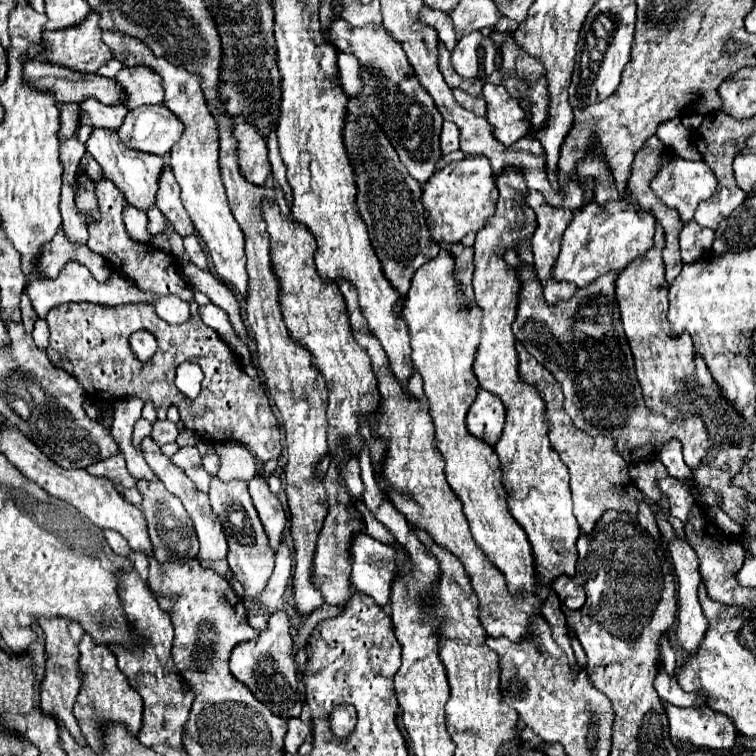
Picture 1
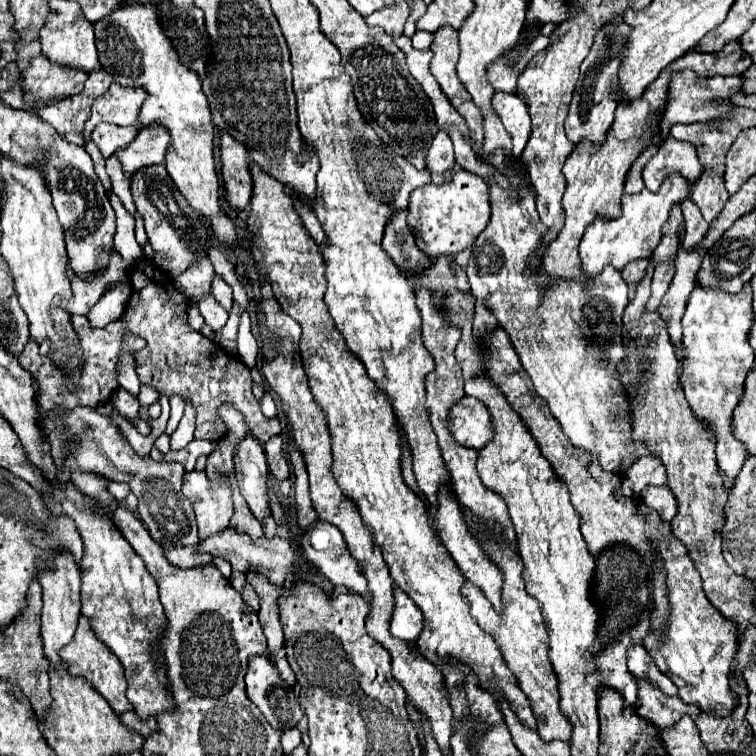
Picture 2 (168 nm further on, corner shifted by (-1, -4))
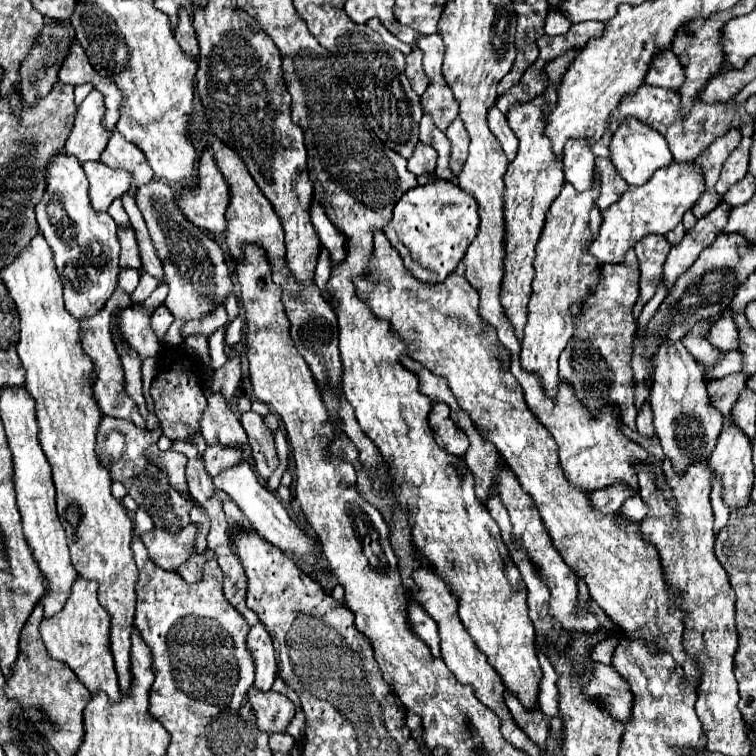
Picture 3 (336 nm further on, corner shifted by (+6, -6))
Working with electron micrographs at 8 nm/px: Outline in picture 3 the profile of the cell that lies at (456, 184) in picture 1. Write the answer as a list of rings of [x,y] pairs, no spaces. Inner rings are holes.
[[[437,178],[433,184],[411,188],[401,196],[401,200],[395,204],[391,222],[383,228],[385,236],[391,240],[393,248],[399,250],[401,258],[405,260],[405,266],[411,270],[411,274],[423,282],[443,282],[449,272],[457,268],[461,258],[465,256],[467,246],[473,242],[477,234],[479,218],[477,218],[477,200],[471,194],[465,194],[461,186]]]

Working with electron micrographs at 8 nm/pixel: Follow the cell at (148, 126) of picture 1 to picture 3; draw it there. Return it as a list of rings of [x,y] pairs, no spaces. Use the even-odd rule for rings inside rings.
[[[85,162],[83,170],[87,174],[89,180],[89,196],[91,196],[91,204],[95,210],[107,210],[107,206],[119,198],[121,194],[125,194],[129,190],[129,182],[133,180],[131,174],[127,174],[127,170],[111,170],[109,166],[105,166],[103,162]]]

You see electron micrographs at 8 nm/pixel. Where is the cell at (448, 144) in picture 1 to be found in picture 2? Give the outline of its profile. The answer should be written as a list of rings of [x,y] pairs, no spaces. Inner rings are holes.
[[[438,132],[426,154],[426,168],[430,172],[446,172],[454,164],[452,140],[446,132]]]

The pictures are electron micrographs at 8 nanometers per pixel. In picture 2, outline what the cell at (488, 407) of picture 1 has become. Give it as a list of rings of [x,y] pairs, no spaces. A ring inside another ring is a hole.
[[[464,396],[450,410],[450,432],[452,438],[468,448],[480,450],[492,440],[492,426],[488,424],[488,410],[478,400]]]

